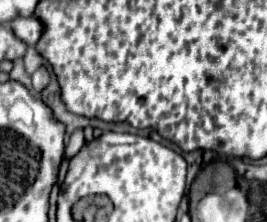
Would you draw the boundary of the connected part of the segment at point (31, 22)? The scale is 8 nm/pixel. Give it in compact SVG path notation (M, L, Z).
M18 16L16 18L16 36L26 46L34 46L36 40L40 38L40 20L36 20L34 16L30 16L30 18Z

